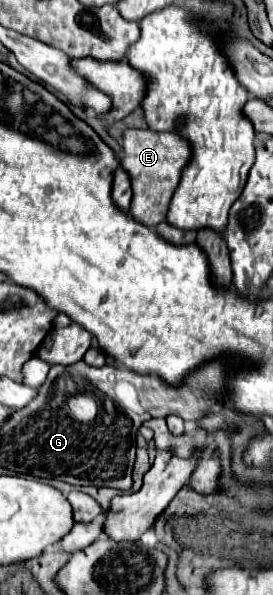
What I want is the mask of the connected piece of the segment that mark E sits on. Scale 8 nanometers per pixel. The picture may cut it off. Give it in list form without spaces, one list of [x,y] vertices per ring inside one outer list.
[[[126,129],[122,135],[122,147],[124,157],[120,159],[120,167],[128,173],[134,195],[130,215],[148,227],[156,227],[166,219],[170,199],[180,181],[180,171],[190,161],[192,149],[186,139],[176,133],[154,133],[150,129]]]

